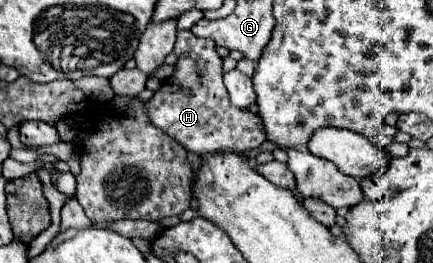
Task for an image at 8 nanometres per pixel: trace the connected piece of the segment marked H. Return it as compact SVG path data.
M178 31L174 53L178 55L176 75L164 81L154 97L146 103L148 119L196 155L224 151L246 153L258 149L266 141L262 119L248 109L232 107L228 91L222 83L222 59L216 53L216 45L210 39L198 39L190 31Z

